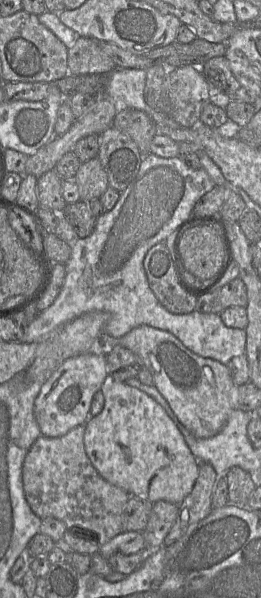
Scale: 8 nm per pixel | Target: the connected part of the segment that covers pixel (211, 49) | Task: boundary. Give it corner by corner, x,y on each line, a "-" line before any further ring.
196,38
191,43
173,42
169,45
155,48
146,57
154,64
169,64
171,66
193,65
198,68
211,58
225,55
226,46
223,43
211,43

